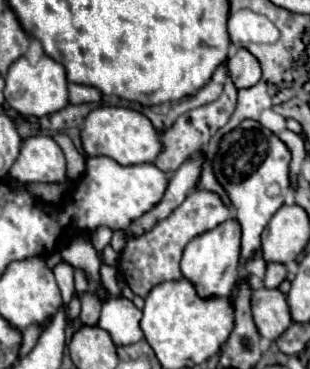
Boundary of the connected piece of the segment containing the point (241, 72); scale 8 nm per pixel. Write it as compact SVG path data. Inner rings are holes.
M236 48L226 64L232 72L232 82L236 84L236 88L250 88L260 80L260 64L256 56L246 48Z

